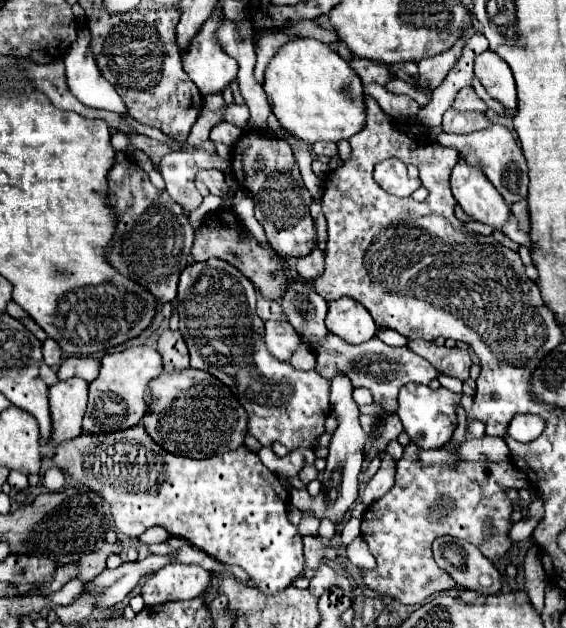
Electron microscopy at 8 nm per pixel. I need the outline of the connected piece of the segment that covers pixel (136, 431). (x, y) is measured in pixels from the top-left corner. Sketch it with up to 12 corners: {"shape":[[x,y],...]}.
{"shape":[[143,424],[53,462],[117,530],[151,526],[265,594],[305,568],[289,492],[245,446],[167,454]]}

